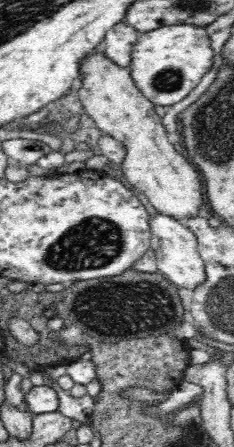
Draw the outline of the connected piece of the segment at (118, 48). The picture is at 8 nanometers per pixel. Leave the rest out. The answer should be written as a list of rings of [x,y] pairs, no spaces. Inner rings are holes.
[[[120,21],[106,32],[102,43],[103,54],[116,65],[128,68],[132,49],[139,34],[140,32],[135,27]]]

